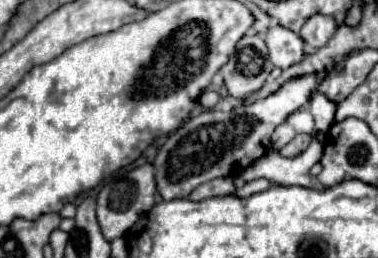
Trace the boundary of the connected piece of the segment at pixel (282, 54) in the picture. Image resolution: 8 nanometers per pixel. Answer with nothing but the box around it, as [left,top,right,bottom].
[266,26,306,70]

